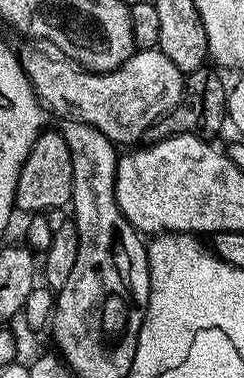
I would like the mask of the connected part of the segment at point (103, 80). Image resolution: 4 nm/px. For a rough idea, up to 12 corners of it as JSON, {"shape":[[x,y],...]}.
{"shape":[[160,48],[86,70],[19,50],[42,103],[114,144],[143,137],[182,99]]}

